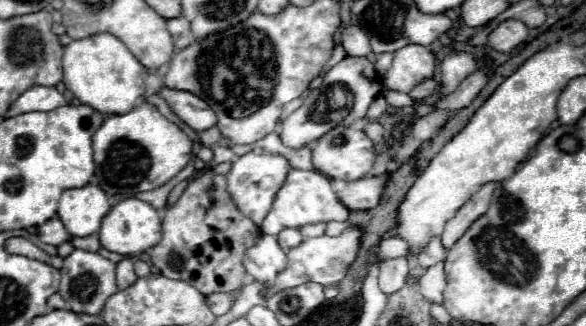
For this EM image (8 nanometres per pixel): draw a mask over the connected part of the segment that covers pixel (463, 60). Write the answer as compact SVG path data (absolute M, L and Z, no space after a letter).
M456 52L456 54L448 54L442 60L440 68L442 68L440 96L446 96L446 94L454 92L458 88L458 84L478 68L478 64L470 52Z

